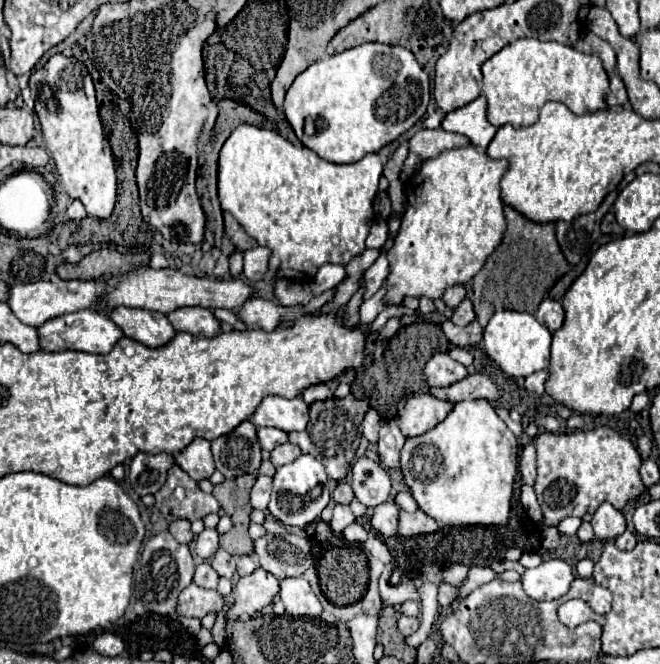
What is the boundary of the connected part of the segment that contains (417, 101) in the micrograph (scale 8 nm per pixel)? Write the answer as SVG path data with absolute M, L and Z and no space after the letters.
M366 42L340 54L326 56L296 76L286 92L284 114L298 140L314 150L320 158L334 164L352 164L364 158L364 154L378 152L386 144L394 142L400 134L410 130L424 116L428 102L430 78L410 50L402 46Z

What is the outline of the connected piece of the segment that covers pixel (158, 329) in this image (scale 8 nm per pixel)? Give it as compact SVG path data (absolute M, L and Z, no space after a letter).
M120 306L110 312L110 320L124 332L124 336L150 348L170 342L176 334L168 318L160 312Z

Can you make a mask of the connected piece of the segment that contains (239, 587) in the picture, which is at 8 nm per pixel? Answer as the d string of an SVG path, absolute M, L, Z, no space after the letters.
M256 568L252 574L242 576L236 582L236 586L232 590L234 606L228 612L228 618L236 620L240 614L254 616L256 612L260 612L274 600L278 590L280 590L278 580L270 572Z

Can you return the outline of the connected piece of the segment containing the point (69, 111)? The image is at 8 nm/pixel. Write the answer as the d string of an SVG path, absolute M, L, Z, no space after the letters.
M54 54L44 64L44 68L32 72L30 84L38 90L34 110L40 118L44 144L46 144L48 152L52 154L52 160L56 164L56 172L60 176L62 186L66 188L70 198L76 198L84 204L88 216L110 218L116 202L116 161L112 150L110 150L110 144L104 136L104 128L102 128L102 122L98 116L98 102L96 102L96 94L94 94L94 84L92 84L92 78L88 74L86 66L76 58L68 58L64 54Z

